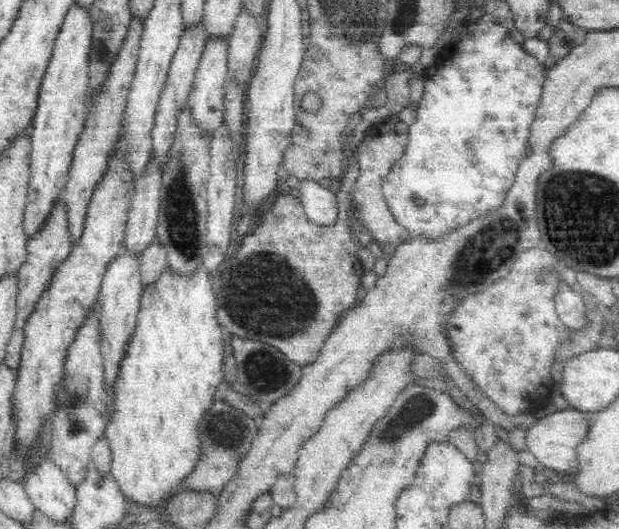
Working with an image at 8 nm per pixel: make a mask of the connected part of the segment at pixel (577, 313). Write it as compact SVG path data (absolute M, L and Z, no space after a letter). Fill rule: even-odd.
M563 281L562 290L555 296L556 312L560 320L576 333L581 331L587 334L587 321L585 321L585 302L583 298Z

